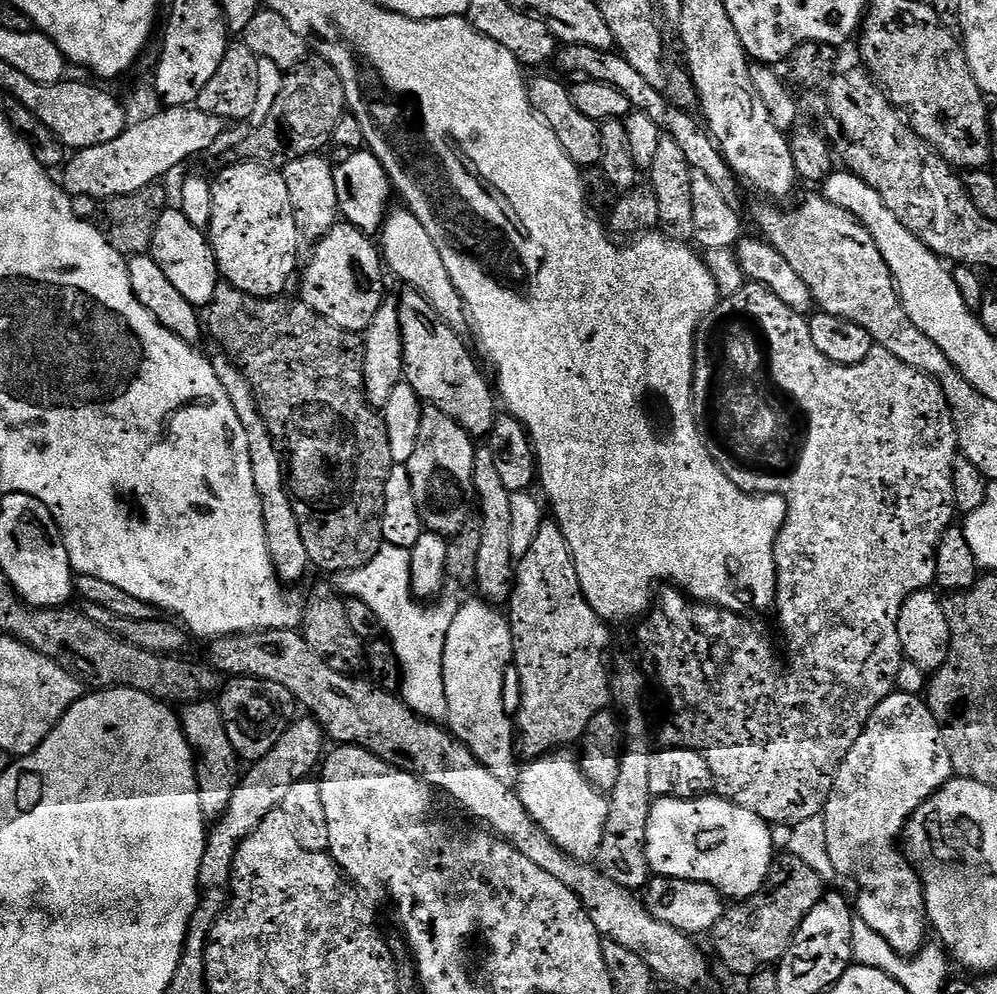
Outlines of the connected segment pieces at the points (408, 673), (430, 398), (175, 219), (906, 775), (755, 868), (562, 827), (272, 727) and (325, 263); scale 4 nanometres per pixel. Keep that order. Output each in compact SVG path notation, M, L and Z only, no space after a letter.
M381 550L364 568L345 575L339 591L345 597L356 597L377 614L383 635L390 641L391 651L399 661L402 673L400 692L404 704L423 720L444 722L448 719L448 703L444 689L444 647L450 622L458 614L460 604L437 599L429 608L409 589L409 553L404 550Z
M404 290L398 296L398 318L402 326L404 380L425 405L442 410L473 438L491 437L498 415L498 396L480 373L474 357L468 353L461 333L450 327L430 306L421 292Z
M179 207L165 208L162 218L158 218L150 254L154 262L162 266L162 274L170 278L171 284L180 291L182 298L196 305L197 309L209 307L214 298L214 290L222 282L220 267L216 264L216 256L207 235L201 228L194 226Z
M897 690L888 695L887 698L876 707L874 714L868 719L867 726L858 738L858 742L854 742L854 746L850 746L850 754L846 754L846 758L838 770L836 781L832 787L832 793L822 813L825 820L829 854L832 858L837 877L844 878L845 876L846 879L853 880L853 882L860 887L860 893L857 894L856 900L854 896L855 915L860 920L866 922L866 926L870 926L870 930L874 930L874 934L882 934L882 938L886 938L886 942L890 942L890 946L899 956L915 956L926 943L926 937L924 937L924 935L929 935L930 932L928 911L926 910L926 902L924 901L924 887L920 881L920 875L917 874L915 868L912 867L912 863L908 861L900 845L904 835L904 828L908 824L908 819L918 810L918 806L925 804L942 785L947 784L949 780L953 779L953 776L950 754L946 751L945 745L942 743L941 726L934 718L931 710L928 709L927 703L925 703L920 696L911 696L909 692Z
M716 794L701 796L698 800L657 799L652 806L646 842L648 866L655 875L706 882L732 902L751 900L752 897L758 896L761 888L769 883L770 873L774 868L772 828L768 821Z
M553 750L537 755L530 764L519 769L514 784L522 798L522 806L530 818L566 854L576 860L592 862L599 857L602 838L606 834L609 797L588 780L581 761L568 750Z
M236 678L229 684L232 685L229 688L227 685L218 696L222 718L226 722L226 734L230 734L230 742L234 742L234 750L240 755L241 761L258 761L266 754L270 754L270 750L274 750L278 738L282 738L282 734L288 729L288 725L292 723L294 717L297 715L298 705L293 700L290 690L286 690L286 686L278 686L278 682Z
M340 222L337 228L325 234L324 241L317 246L304 272L298 296L306 306L342 330L363 334L384 305L384 276L386 268L382 263L382 253L373 237L347 222Z

